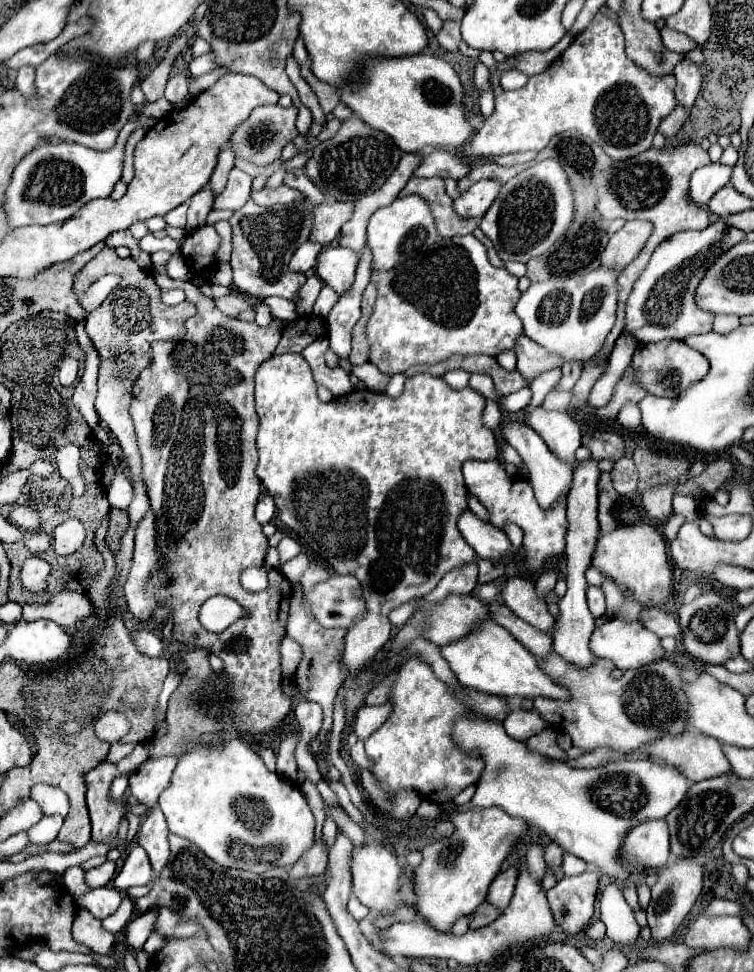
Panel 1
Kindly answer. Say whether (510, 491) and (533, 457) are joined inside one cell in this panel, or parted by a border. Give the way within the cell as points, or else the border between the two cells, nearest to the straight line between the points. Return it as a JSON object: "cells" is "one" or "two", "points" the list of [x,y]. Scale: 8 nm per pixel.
{"cells":"two","points":[[527,479],[532,483],[538,504],[540,504],[542,508],[549,508],[549,505],[555,504],[561,495],[566,494]]}

